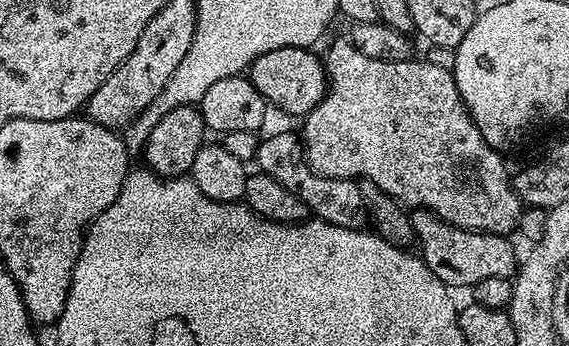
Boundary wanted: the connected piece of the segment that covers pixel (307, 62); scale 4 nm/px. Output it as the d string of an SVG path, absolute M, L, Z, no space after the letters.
M304 46L274 48L272 52L263 52L263 56L249 65L247 77L272 109L274 106L285 114L298 116L311 113L321 103L327 85L322 59L318 55L316 58L313 52L307 52Z

